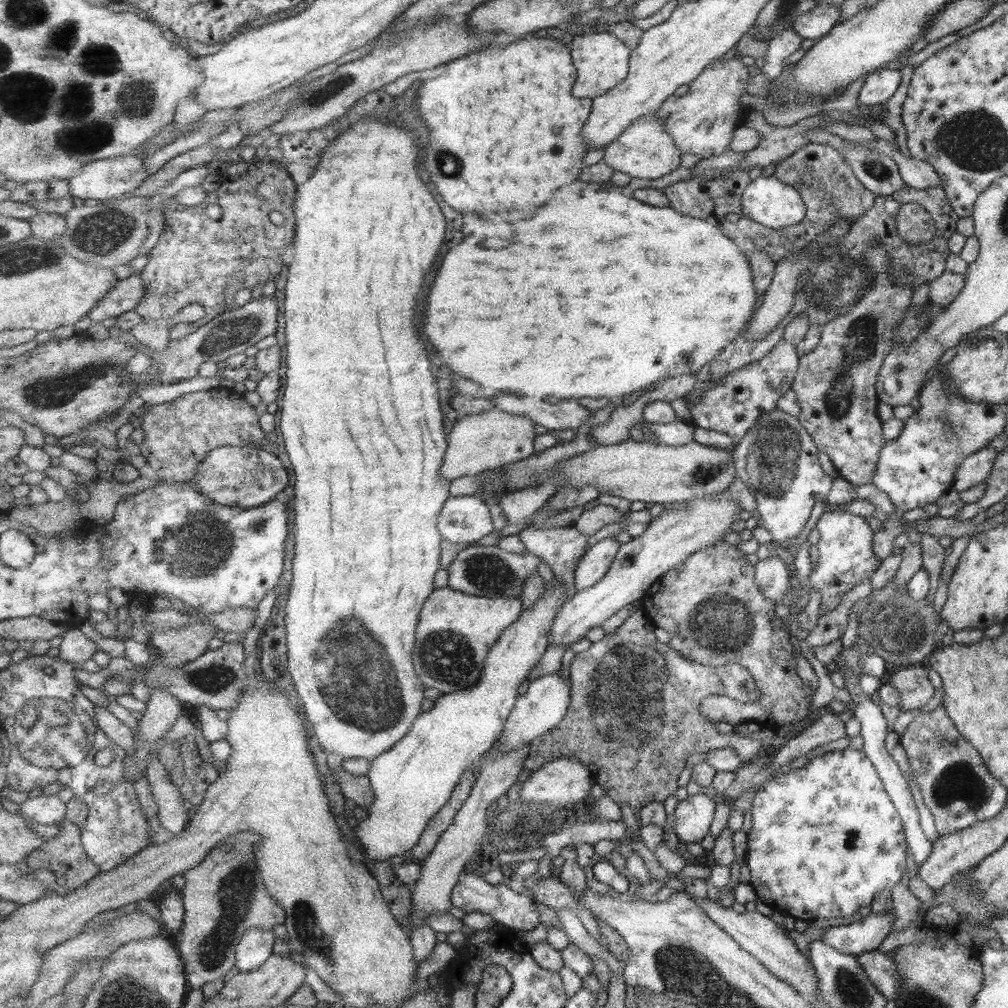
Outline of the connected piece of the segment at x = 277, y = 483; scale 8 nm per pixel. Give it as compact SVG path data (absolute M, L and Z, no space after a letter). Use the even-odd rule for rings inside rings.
M231 445L211 453L198 470L198 477L189 486L222 504L250 509L273 501L288 489L290 482L288 468L276 453L248 445Z

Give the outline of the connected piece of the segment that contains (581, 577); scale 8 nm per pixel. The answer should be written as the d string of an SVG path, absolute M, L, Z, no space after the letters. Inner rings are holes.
M607 537L589 550L577 568L578 592L594 586L606 576L622 551L622 544L616 537Z

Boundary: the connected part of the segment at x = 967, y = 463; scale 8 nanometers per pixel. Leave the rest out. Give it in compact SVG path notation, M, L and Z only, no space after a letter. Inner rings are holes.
M989 447L968 456L955 472L955 482L952 488L960 494L976 484L985 482L996 458L997 452Z

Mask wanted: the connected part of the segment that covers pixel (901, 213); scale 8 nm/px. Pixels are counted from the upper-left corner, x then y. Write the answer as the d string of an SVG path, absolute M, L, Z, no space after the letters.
M916 202L902 204L898 208L895 220L896 231L906 244L909 242L914 245L922 245L922 243L934 239L936 225L934 225L929 212L926 212L924 207Z

